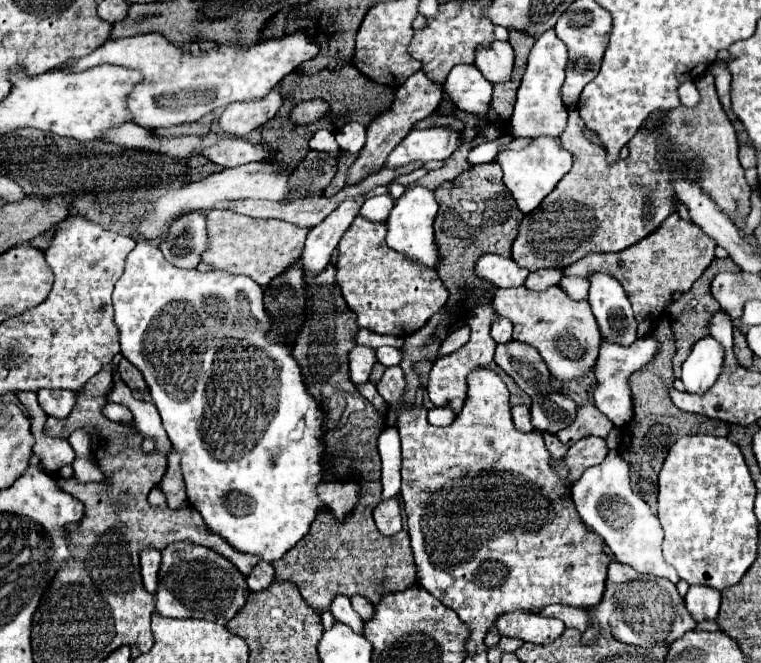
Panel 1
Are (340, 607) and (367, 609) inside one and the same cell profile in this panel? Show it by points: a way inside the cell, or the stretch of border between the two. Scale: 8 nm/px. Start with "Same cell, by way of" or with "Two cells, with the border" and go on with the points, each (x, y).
Two cells, with the border (350, 599), (353, 610), (355, 610), (355, 612), (357, 612), (357, 614), (359, 614), (359, 616), (364, 621)

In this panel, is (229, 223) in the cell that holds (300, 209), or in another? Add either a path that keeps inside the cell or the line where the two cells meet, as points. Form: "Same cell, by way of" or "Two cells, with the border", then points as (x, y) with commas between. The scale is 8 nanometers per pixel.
Two cells, with the border (224, 207), (235, 214), (258, 219), (285, 220), (285, 222), (295, 224), (295, 226), (310, 228)

